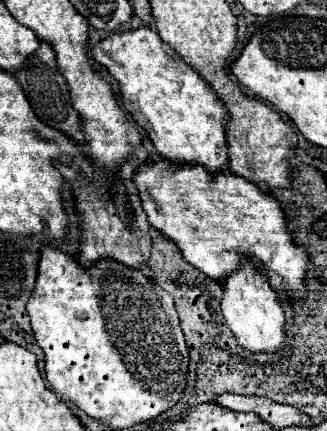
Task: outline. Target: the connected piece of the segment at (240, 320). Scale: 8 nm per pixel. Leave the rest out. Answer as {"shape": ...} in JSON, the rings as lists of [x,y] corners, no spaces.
{"shape":[[[252,262],[240,264],[240,270],[228,276],[228,280],[224,282],[224,296],[222,296],[220,308],[236,342],[244,350],[256,352],[256,354],[260,352],[276,354],[284,348],[284,340],[286,340],[284,310],[276,298],[276,292],[268,286],[268,278],[260,274],[256,264]]]}

